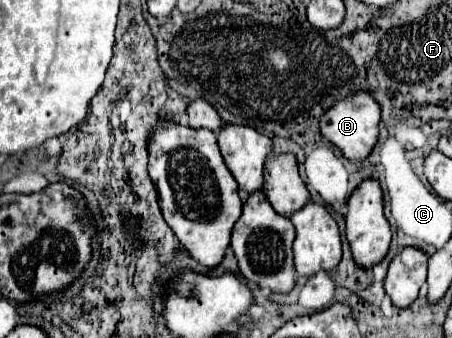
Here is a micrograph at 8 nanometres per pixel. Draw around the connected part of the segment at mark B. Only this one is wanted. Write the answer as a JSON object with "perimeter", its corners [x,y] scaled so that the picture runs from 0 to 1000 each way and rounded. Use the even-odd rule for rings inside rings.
{"perimeter":[[[790,272],[790,284],[777,284],[768,296],[741,308],[737,320],[723,325],[723,337],[715,337],[710,396],[737,432],[746,432],[768,473],[808,473],[821,456],[821,444],[825,444],[825,432],[834,420],[838,355],[843,355],[838,308],[821,290],[821,278]]]}

